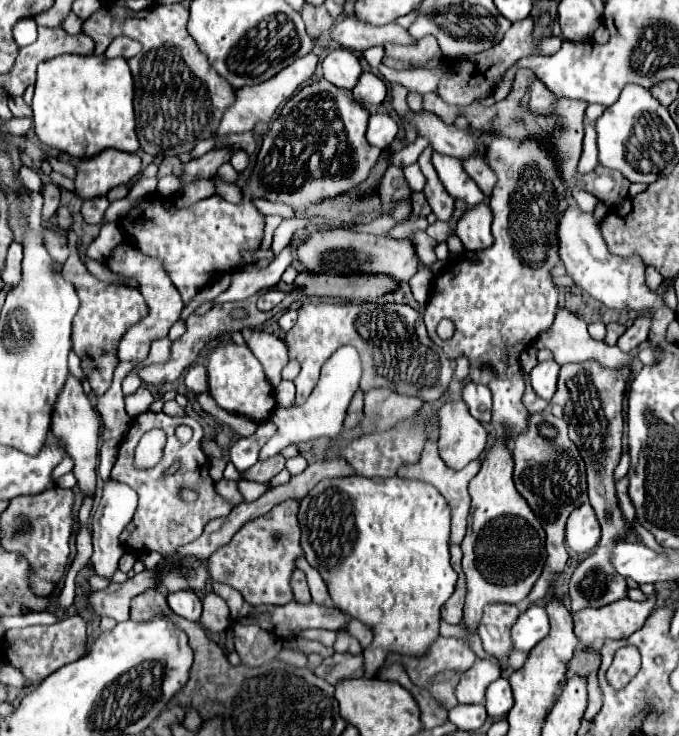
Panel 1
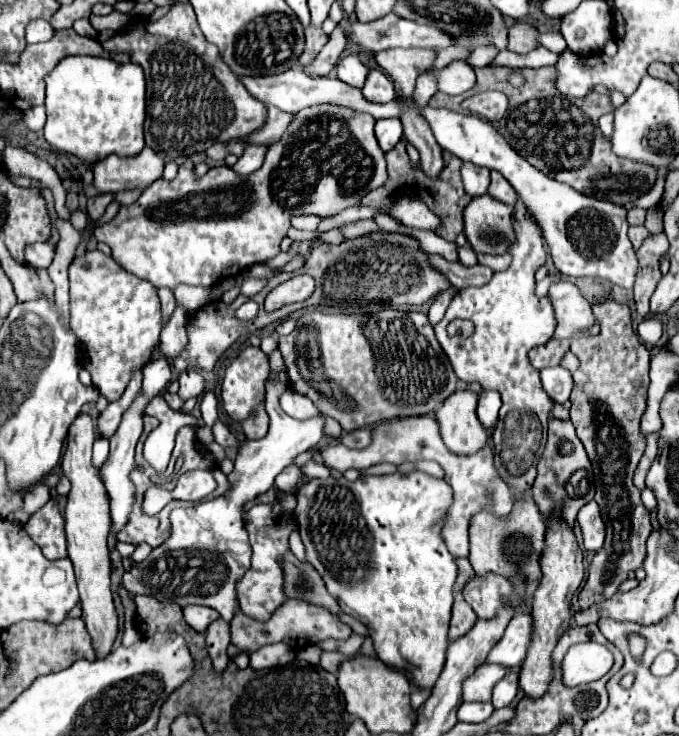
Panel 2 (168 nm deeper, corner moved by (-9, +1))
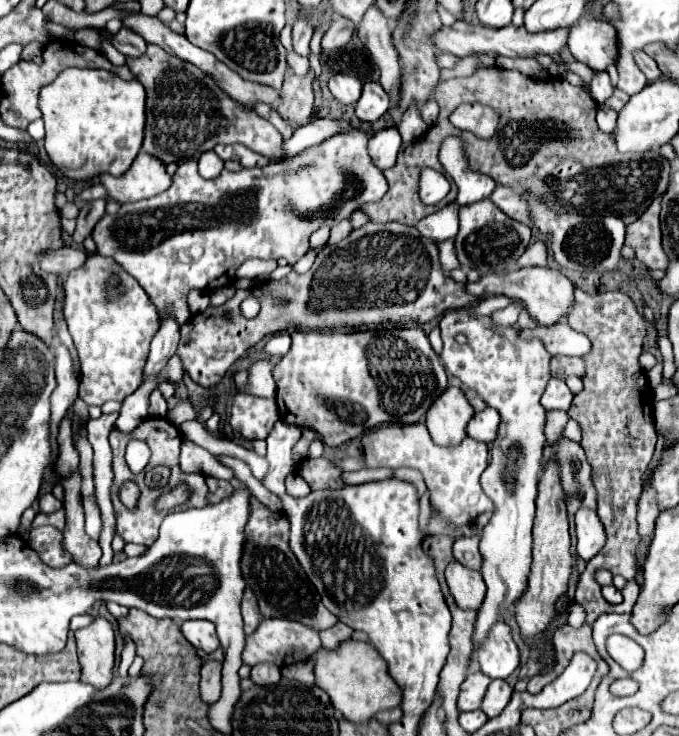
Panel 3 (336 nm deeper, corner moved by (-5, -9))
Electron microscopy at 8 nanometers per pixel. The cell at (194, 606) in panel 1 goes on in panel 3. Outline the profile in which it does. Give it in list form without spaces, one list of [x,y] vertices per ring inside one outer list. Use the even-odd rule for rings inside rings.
[[[188,620],[188,622],[182,624],[180,630],[182,630],[184,638],[186,638],[194,648],[204,650],[206,654],[214,652],[214,650],[220,646],[220,642],[218,642],[218,638],[216,638],[216,628],[214,628],[214,624],[208,622],[208,620]]]

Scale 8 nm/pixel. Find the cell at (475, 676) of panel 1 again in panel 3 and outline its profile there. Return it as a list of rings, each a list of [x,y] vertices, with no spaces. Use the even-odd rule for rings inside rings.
[[[474,670],[466,676],[466,680],[460,686],[460,696],[458,696],[458,710],[468,712],[468,710],[478,710],[482,704],[482,698],[488,690],[490,678],[484,676],[482,672]]]

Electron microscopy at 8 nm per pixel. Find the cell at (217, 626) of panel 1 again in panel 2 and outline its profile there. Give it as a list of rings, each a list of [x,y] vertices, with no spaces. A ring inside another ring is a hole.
[[[218,618],[216,622],[212,622],[206,630],[206,644],[210,650],[210,658],[216,670],[224,670],[224,666],[228,664],[228,654],[226,648],[230,644],[230,624],[222,618]]]

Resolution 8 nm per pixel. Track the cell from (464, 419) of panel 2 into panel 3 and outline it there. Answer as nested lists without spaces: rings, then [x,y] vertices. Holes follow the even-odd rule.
[[[458,386],[446,388],[444,394],[440,394],[440,400],[436,400],[426,412],[426,426],[432,440],[440,446],[460,444],[472,414],[474,410],[464,392]]]

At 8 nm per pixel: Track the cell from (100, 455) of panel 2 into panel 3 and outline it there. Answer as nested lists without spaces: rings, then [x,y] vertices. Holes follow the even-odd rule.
[[[94,496],[84,498],[84,512],[86,512],[86,532],[94,540],[98,540],[100,528],[102,528],[102,520],[100,520],[100,508],[98,508]]]

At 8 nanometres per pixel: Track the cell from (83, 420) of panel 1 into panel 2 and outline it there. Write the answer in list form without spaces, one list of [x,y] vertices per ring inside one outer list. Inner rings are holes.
[[[80,412],[68,430],[66,452],[62,456],[62,474],[70,478],[72,490],[66,504],[66,538],[68,538],[68,558],[74,562],[74,572],[80,590],[82,620],[92,636],[98,658],[106,656],[118,632],[118,614],[114,610],[110,592],[110,552],[108,552],[108,532],[110,532],[110,498],[98,470],[92,464],[92,444],[96,440],[96,420]]]

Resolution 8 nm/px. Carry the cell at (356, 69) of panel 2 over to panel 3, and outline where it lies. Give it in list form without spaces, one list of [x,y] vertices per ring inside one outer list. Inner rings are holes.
[[[346,74],[332,76],[328,82],[328,88],[340,104],[356,104],[362,92],[360,80],[356,76],[346,76]]]

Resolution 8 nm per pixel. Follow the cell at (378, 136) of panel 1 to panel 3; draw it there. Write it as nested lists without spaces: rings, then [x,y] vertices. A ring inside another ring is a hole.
[[[396,128],[380,130],[368,142],[370,158],[380,170],[388,170],[394,166],[398,150],[400,150],[400,134]]]

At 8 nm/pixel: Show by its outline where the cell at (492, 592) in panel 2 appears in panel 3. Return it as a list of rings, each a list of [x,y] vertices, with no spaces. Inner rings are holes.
[[[454,560],[446,568],[446,582],[460,608],[472,608],[472,610],[480,608],[486,596],[486,584],[478,570],[466,568],[464,564]]]

